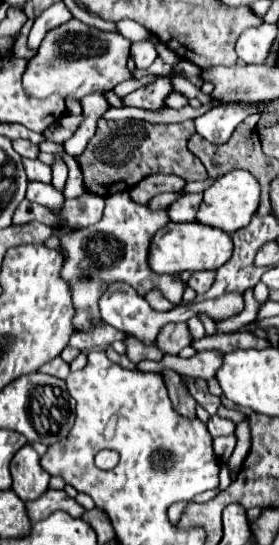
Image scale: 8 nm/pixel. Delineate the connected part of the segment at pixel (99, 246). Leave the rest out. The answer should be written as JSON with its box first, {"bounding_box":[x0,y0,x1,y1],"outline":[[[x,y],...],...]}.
{"bounding_box":[62,192,184,332],"outline":[[[118,192],[106,198],[104,216],[98,224],[80,228],[78,232],[74,230],[62,234],[62,246],[68,252],[64,256],[62,276],[72,288],[72,300],[76,306],[74,328],[78,332],[90,330],[94,324],[102,322],[98,316],[98,300],[104,294],[106,286],[116,280],[130,284],[136,292],[140,292],[140,296],[144,296],[152,288],[158,288],[172,304],[178,304],[182,300],[184,284],[178,280],[178,276],[154,274],[148,266],[148,244],[156,230],[160,230],[168,222],[170,220],[166,210],[150,212],[146,204],[136,204],[128,196],[128,192]]]}

